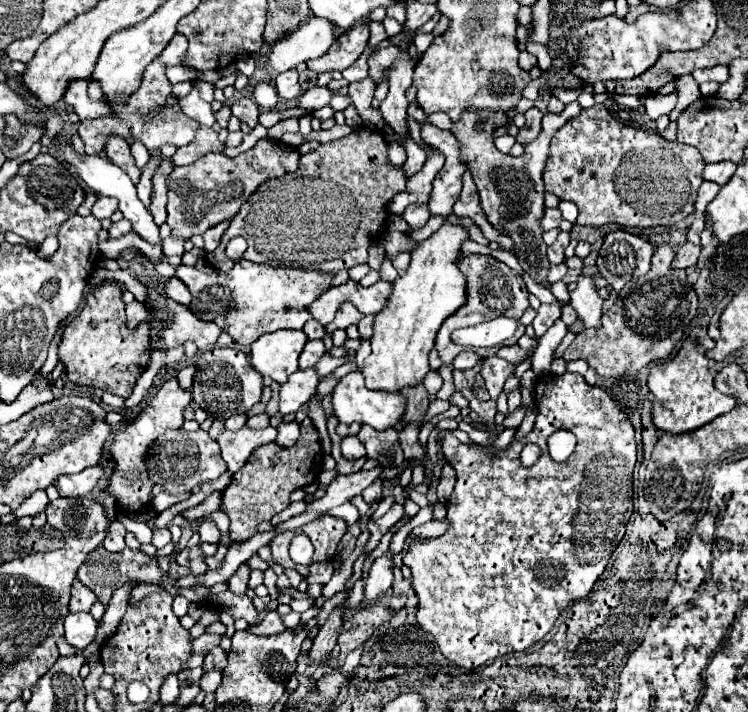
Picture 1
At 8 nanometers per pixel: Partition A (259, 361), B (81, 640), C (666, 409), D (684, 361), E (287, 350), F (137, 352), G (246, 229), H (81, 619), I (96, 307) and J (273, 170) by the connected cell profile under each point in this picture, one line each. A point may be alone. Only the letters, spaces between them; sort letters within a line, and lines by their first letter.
A E
B H
C D
F I
G
J

